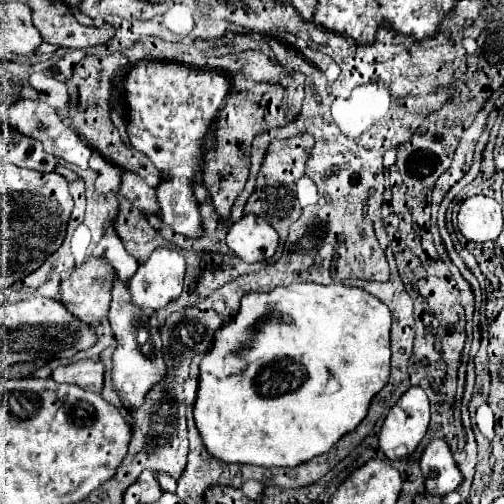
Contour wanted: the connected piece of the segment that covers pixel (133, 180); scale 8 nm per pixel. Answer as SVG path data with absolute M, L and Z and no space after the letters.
M124 170L122 172L122 184L120 184L120 194L140 212L144 214L154 214L160 216L160 206L156 200L156 190L150 188L138 174Z

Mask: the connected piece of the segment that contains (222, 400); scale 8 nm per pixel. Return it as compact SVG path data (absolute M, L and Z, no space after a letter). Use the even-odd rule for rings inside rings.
M290 284L284 288L274 288L272 292L260 294L252 292L242 298L240 312L234 316L232 322L218 328L214 334L212 350L202 358L200 362L200 386L194 402L194 420L200 430L200 436L208 448L208 452L230 464L254 464L254 466L284 466L294 468L298 464L304 464L320 454L326 454L344 434L352 432L366 416L370 408L370 400L388 384L390 380L390 310L370 292L364 288L354 286L342 286L342 284Z

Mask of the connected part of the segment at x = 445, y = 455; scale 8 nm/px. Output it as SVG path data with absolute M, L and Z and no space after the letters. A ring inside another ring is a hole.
M444 440L430 442L430 476L428 488L434 488L434 496L446 496L462 484L462 474L452 458L452 452Z

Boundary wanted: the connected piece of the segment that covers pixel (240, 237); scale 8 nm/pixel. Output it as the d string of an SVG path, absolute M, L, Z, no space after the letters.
M246 214L240 222L232 224L226 236L232 254L244 262L260 262L274 256L278 248L278 234L266 220Z

